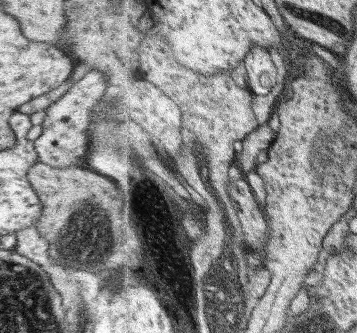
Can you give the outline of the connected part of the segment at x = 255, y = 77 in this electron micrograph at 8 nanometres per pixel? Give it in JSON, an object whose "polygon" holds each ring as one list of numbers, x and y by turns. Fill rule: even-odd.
{"polygon":[[261,45,254,47,245,62,249,77,248,85,254,93,264,96,271,93,273,87,277,85,279,71,269,49]]}

